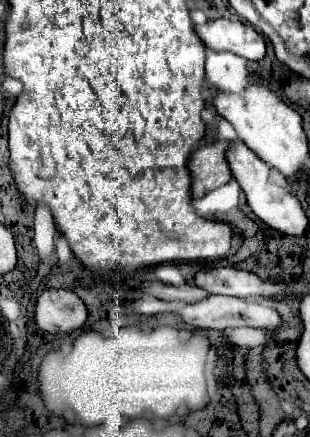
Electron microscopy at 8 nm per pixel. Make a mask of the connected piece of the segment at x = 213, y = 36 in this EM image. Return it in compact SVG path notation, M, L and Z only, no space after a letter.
M216 19L206 25L196 25L196 31L204 45L214 51L230 51L248 61L260 61L266 55L264 37L242 21Z

